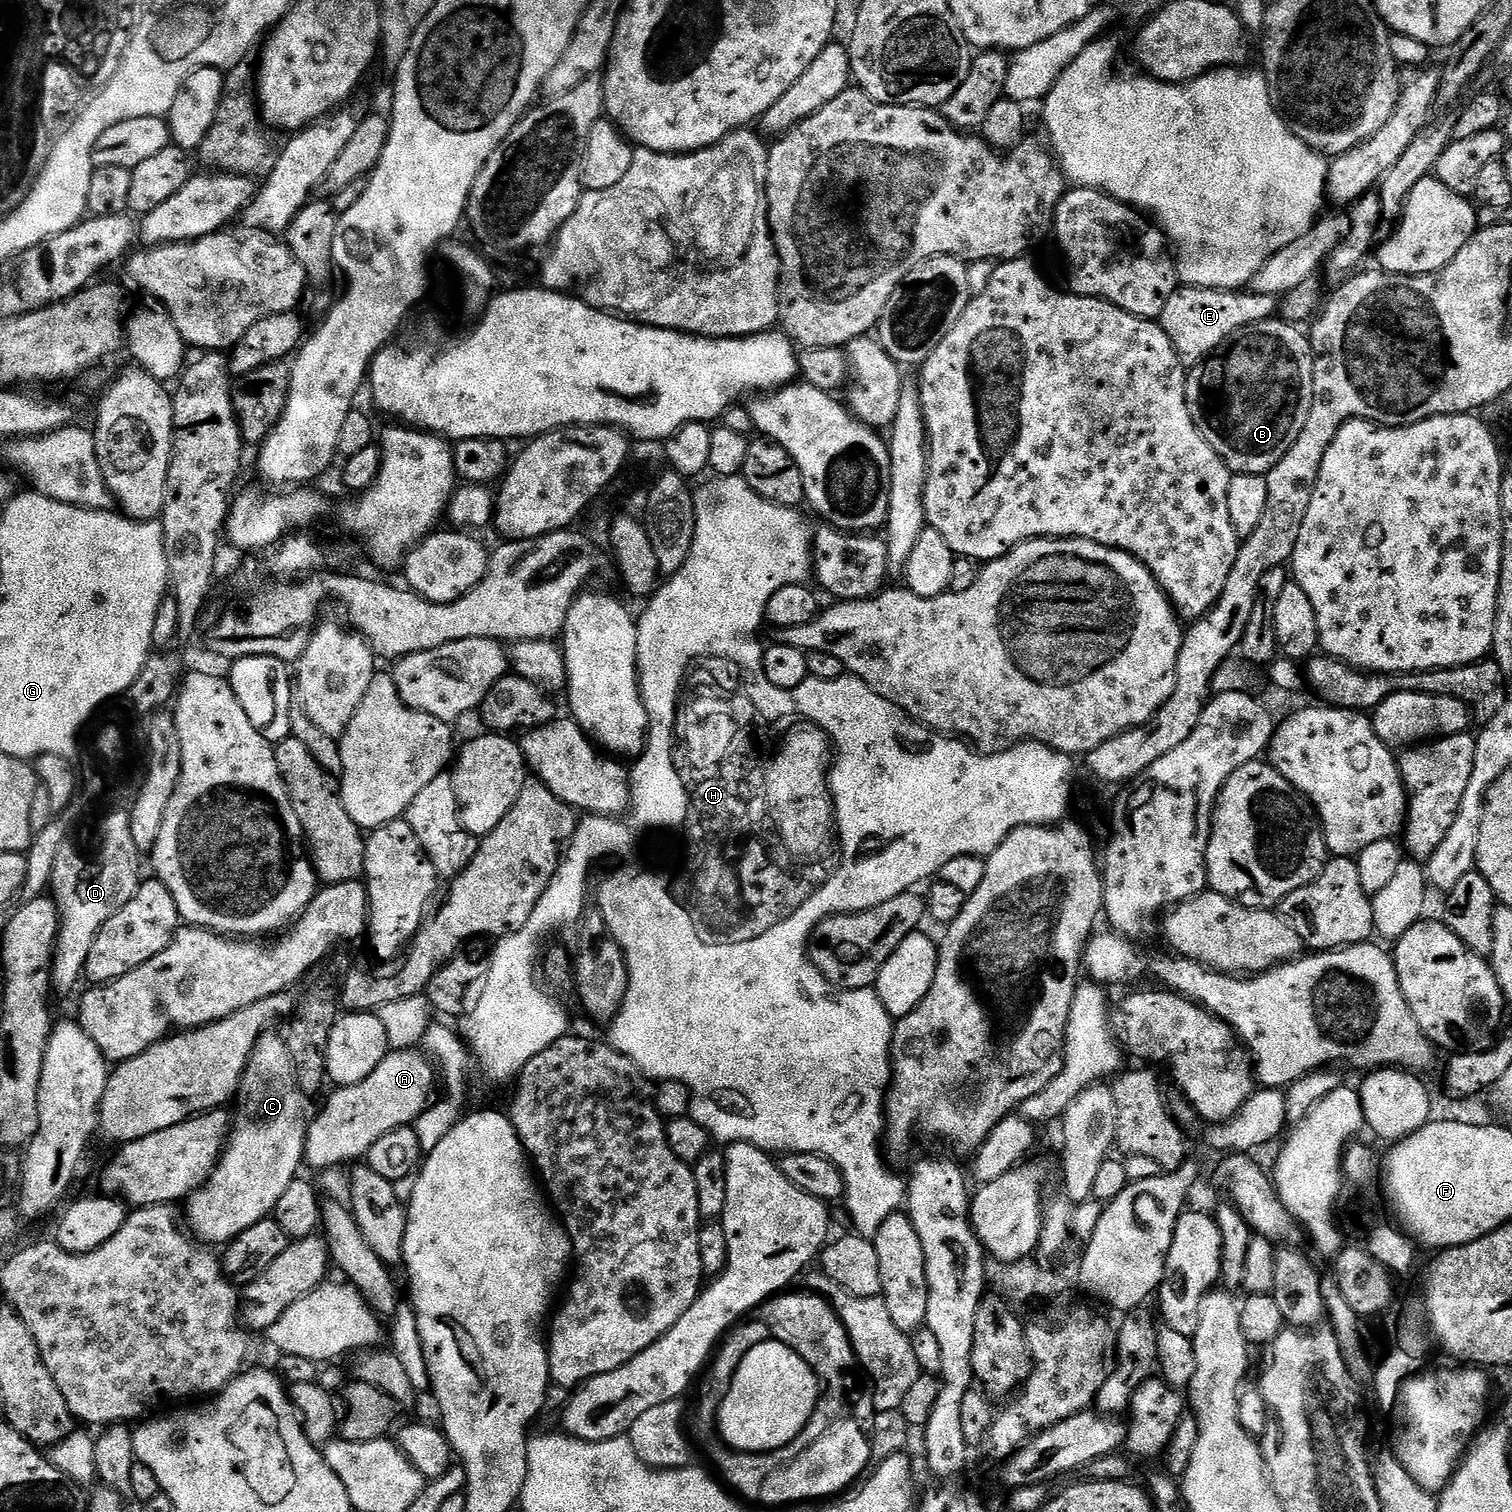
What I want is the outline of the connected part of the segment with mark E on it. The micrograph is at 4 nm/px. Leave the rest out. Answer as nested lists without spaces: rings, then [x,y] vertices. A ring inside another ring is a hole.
[[[1180,286],[1174,294],[1170,294],[1170,302],[1162,306],[1158,323],[1166,338],[1170,338],[1170,346],[1174,354],[1178,354],[1180,363],[1191,370],[1203,364],[1206,357],[1217,352],[1238,330],[1273,319],[1277,312],[1278,300],[1275,296],[1251,290]]]

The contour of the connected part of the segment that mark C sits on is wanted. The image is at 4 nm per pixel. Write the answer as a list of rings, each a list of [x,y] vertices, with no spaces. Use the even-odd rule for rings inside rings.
[[[272,1030],[264,1033],[253,1046],[248,1065],[241,1074],[240,1089],[234,1101],[236,1116],[234,1112],[224,1151],[208,1181],[186,1201],[187,1231],[197,1241],[208,1246],[216,1246],[212,1244],[227,1246],[234,1238],[238,1238],[238,1234],[242,1234],[242,1230],[250,1230],[250,1226],[269,1219],[276,1211],[278,1198],[282,1198],[282,1193],[290,1187],[290,1182],[294,1182],[301,1175],[302,1141],[306,1131],[306,1119],[304,1120],[306,1097],[296,1081],[285,1037],[275,1034],[276,1032]]]

